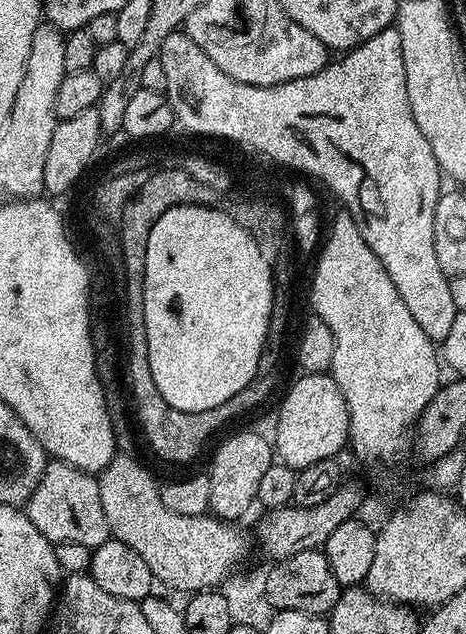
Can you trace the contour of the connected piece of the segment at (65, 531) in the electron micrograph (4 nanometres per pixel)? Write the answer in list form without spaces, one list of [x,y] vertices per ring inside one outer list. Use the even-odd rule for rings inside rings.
[[[52,459],[43,472],[37,490],[28,498],[25,511],[29,522],[45,534],[52,544],[77,542],[80,546],[89,546],[94,550],[112,539],[109,522],[105,522],[105,510],[101,507],[101,490],[98,479],[90,472],[67,464],[64,460]]]

